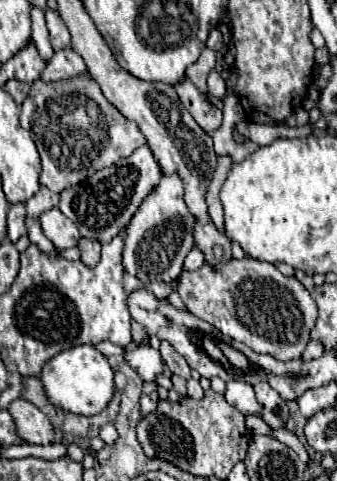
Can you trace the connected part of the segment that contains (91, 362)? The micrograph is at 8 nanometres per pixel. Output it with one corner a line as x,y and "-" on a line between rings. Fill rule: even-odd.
75,346
53,356
41,370
41,382
49,402
55,408
81,416
93,416
101,412
109,404
115,392
113,370
107,358
101,352
97,352
93,346

